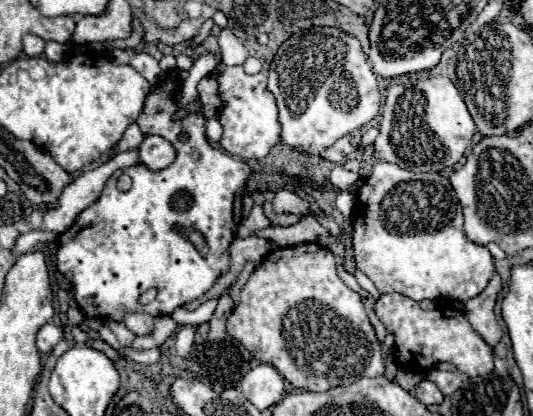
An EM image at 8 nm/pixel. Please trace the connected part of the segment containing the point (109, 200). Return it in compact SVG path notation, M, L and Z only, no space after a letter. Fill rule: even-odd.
M164 82L160 88L152 90L146 98L146 104L144 104L144 110L142 110L138 122L142 124L142 132L146 136L158 134L158 136L170 140L178 150L176 160L168 168L162 168L162 170L150 170L140 164L124 168L124 170L116 170L108 178L96 204L90 204L88 208L84 208L76 216L74 224L58 236L56 266L66 276L66 280L72 284L74 300L86 318L100 318L100 320L112 318L112 320L122 322L122 318L128 312L146 312L152 316L168 316L178 306L184 306L184 304L200 298L202 294L206 294L214 286L214 282L222 274L228 272L228 266L230 266L228 246L236 238L234 230L238 228L238 224L242 220L242 192L244 192L244 184L250 176L250 166L234 156L228 156L226 152L214 150L208 144L206 134L204 134L206 120L202 116L200 102L190 104L188 118L172 122L172 114L178 108L176 100L172 98L174 92L176 92L176 82ZM182 132L188 136L186 142L180 140ZM120 172L128 174L132 178L132 188L128 192L120 192L116 188L116 180L118 180ZM176 226L202 232L208 242L208 254L202 256L196 250L196 246L186 238L186 234L176 230ZM148 288L156 288L158 296L148 306L142 306L142 304L138 304L138 298Z

